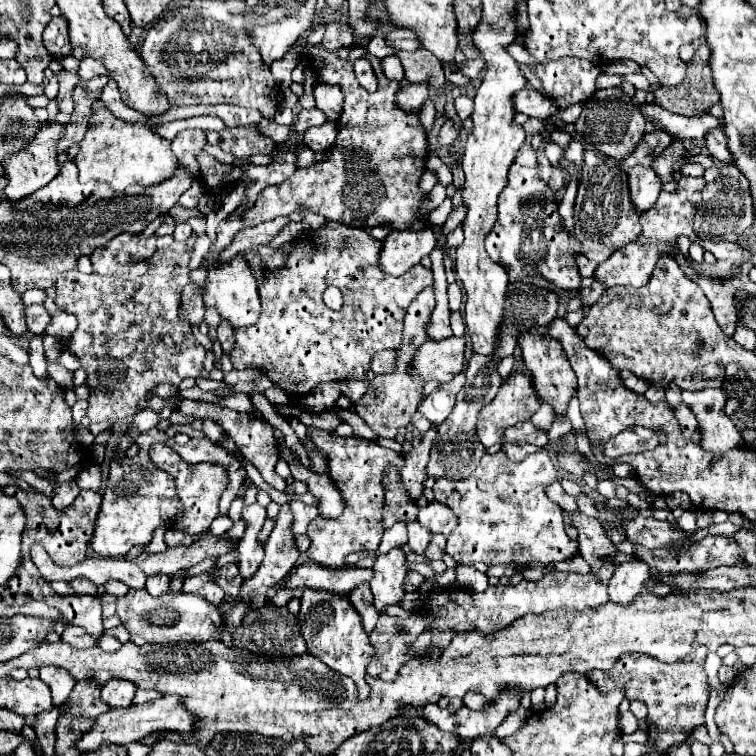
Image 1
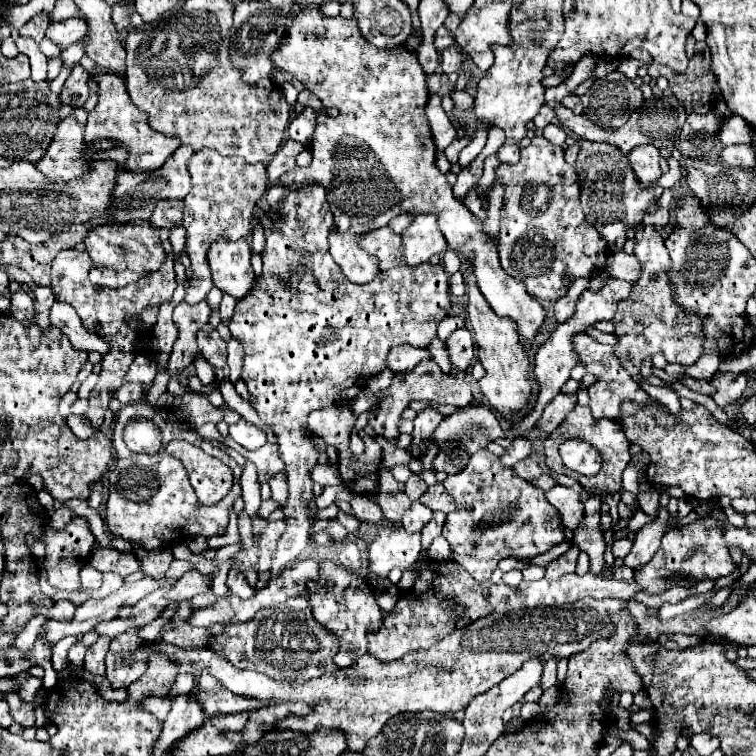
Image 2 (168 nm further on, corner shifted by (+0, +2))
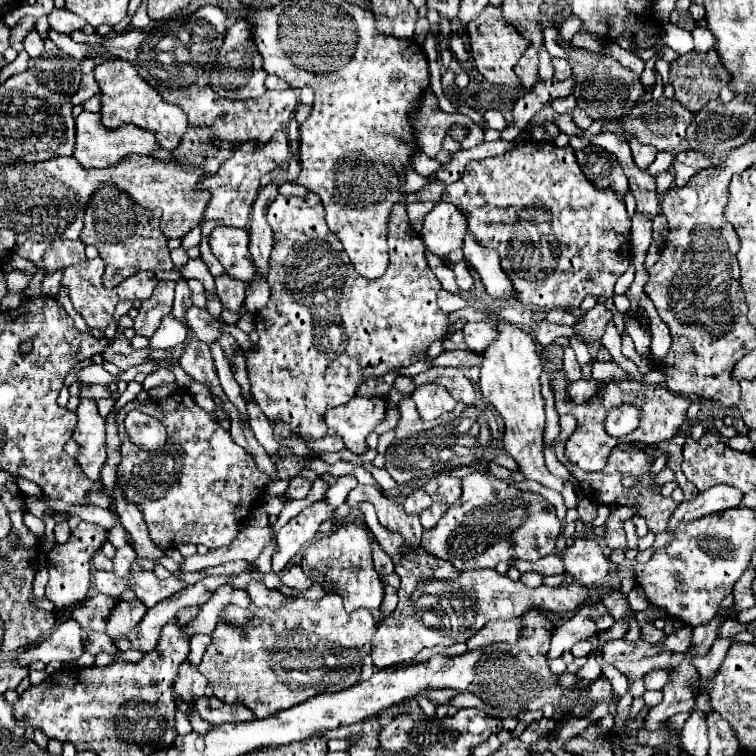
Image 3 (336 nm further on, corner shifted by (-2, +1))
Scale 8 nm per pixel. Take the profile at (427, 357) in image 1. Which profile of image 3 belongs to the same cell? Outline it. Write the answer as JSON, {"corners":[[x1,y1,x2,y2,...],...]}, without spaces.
{"corners":[[487,320,487,322,467,322,463,326,465,344,473,352,483,352,495,340,497,332,499,330,495,330,495,322,491,322,491,320]]}

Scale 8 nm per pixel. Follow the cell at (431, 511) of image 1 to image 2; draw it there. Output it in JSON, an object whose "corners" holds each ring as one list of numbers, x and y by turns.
{"corners":[[441,483,429,487,421,499,419,499,425,507,429,507,431,511,443,511,443,513,451,513,455,509,455,501,453,497,445,491,445,487]]}

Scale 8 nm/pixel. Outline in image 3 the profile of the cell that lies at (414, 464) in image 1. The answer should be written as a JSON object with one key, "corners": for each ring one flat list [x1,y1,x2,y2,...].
{"corners":[[423,384,423,386,415,388,411,398,413,398,423,420,437,418,443,412,449,412,451,408,455,408,455,404,457,404,451,398,451,394,439,384]]}

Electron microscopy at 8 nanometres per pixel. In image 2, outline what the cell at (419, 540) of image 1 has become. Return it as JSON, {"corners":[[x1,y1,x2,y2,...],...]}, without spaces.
{"corners":[[413,501,411,509,401,519,401,527,407,533,421,533,421,529,427,525,427,521,431,521,431,517,433,517,431,509,421,505,419,501]]}

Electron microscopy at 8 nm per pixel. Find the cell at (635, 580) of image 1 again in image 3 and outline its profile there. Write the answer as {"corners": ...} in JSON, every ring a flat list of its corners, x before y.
{"corners":[[713,486,701,492,695,500,679,504,679,508,669,518,669,530,675,528,679,522,689,522,695,518,703,518,707,514,715,514,729,508,739,508,743,500,743,492,735,490,733,486]]}

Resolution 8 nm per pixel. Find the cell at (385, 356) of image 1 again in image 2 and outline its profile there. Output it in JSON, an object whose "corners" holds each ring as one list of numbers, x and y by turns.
{"corners":[[397,345,397,347,391,347,387,355,387,369,391,369,393,373,413,369,425,357,429,357,427,349,411,347,411,345]]}

